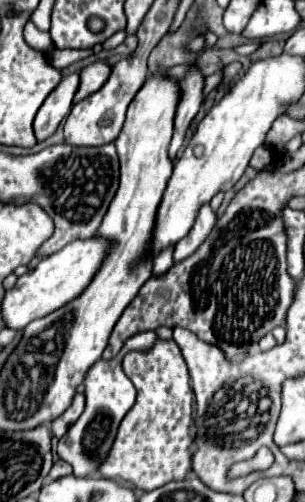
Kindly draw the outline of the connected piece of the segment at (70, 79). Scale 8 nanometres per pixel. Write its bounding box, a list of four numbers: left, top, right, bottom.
[34,74,78,142]

